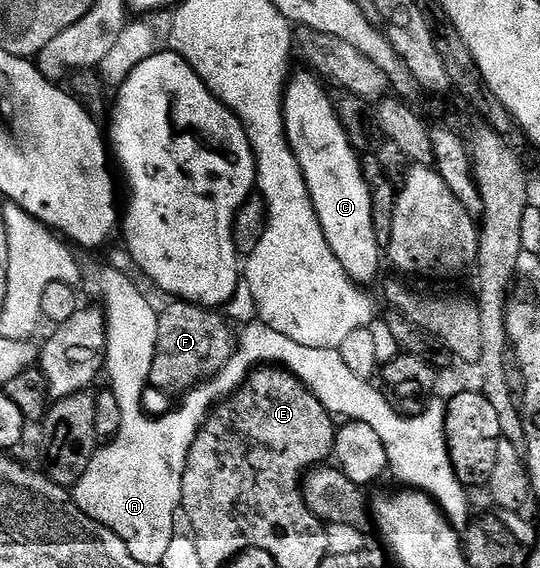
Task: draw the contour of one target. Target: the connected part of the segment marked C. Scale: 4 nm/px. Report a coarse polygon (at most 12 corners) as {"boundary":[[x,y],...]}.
{"boundary":[[293,74],[286,137],[334,257],[380,271],[372,194],[325,84]]}

